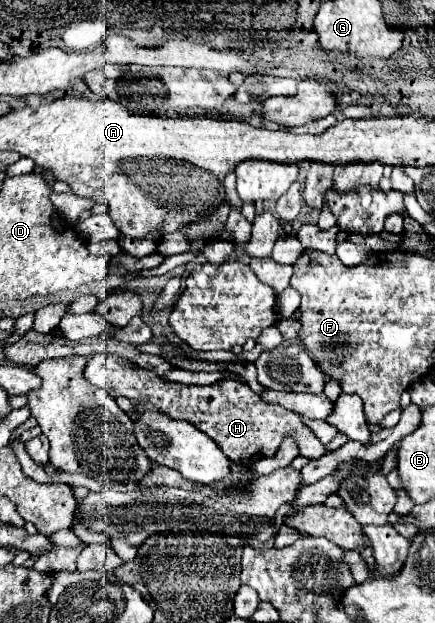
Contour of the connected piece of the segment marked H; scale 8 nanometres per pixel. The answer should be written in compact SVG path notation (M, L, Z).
M96 354L88 358L84 366L84 378L94 386L104 388L112 396L126 396L134 404L146 402L174 420L190 422L210 436L234 462L252 464L260 458L272 456L284 438L292 438L298 444L300 454L308 460L318 460L328 452L296 412L290 412L278 404L264 404L262 398L240 380L218 380L208 386L168 382L154 372L114 354Z

